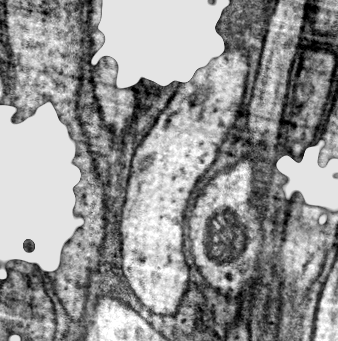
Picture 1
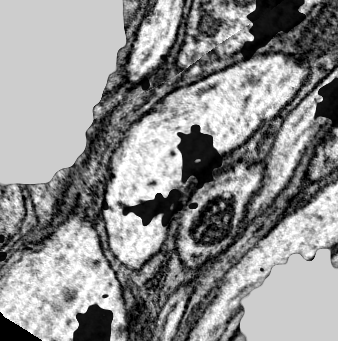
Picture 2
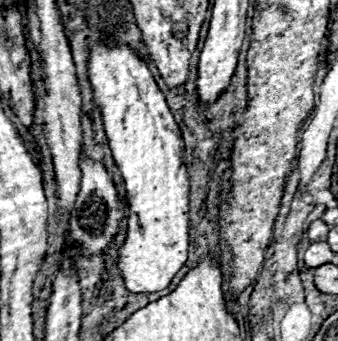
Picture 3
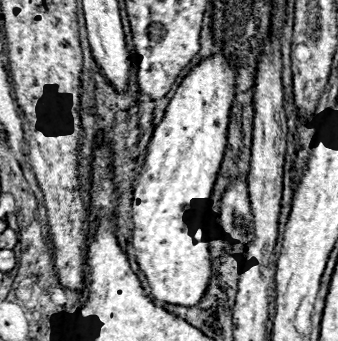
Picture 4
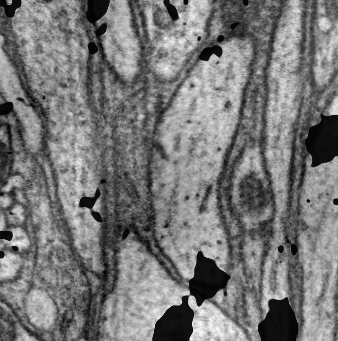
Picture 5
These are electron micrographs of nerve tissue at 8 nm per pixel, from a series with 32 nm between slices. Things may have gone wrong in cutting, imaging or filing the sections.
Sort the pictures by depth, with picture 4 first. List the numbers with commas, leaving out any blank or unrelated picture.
4, 5, 3, 2, 1

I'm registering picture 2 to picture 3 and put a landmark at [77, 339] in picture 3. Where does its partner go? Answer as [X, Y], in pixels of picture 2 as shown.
[152, 329]

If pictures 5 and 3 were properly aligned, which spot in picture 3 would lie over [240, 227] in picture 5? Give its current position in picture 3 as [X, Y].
[104, 243]

